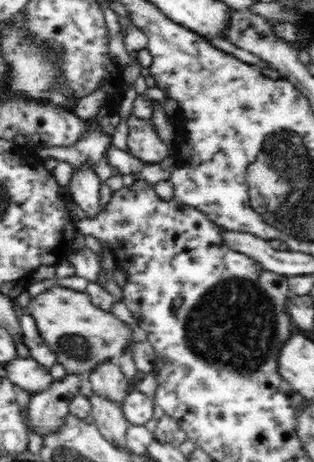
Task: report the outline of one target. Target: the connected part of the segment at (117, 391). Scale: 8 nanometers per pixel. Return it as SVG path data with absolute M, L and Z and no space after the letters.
M114 357L100 359L90 371L90 382L94 392L104 394L118 403L131 390L127 374Z

